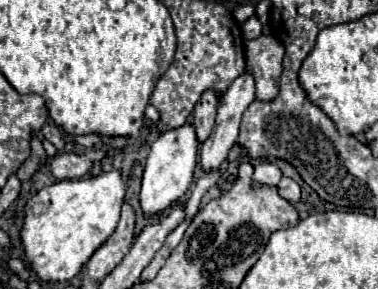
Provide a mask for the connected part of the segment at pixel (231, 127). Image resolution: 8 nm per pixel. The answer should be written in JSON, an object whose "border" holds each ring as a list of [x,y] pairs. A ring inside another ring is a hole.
{"border":[[[244,72],[232,82],[230,90],[224,94],[222,104],[218,108],[214,130],[200,148],[202,172],[218,169],[227,159],[238,138],[240,118],[252,100],[254,100],[254,78],[248,72]]]}

